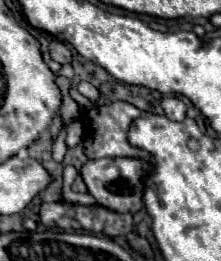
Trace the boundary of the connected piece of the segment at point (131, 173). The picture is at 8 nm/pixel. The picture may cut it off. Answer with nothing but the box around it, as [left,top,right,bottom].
[82,158,148,212]

